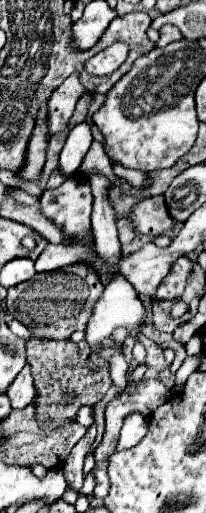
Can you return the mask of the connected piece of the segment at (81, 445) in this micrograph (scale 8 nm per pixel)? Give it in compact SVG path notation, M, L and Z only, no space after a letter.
M91 424L87 428L87 434L75 444L75 448L69 452L69 456L65 458L65 464L63 464L63 474L65 474L65 480L67 484L73 488L73 490L79 490L83 486L83 462L85 462L85 456L95 440L95 434L97 434L97 424Z

